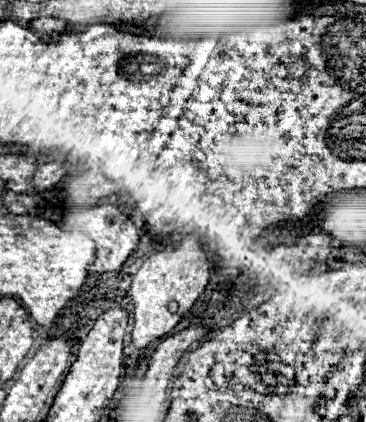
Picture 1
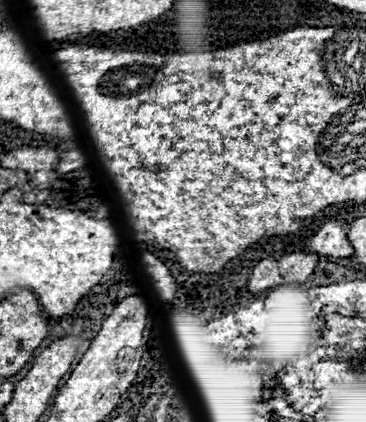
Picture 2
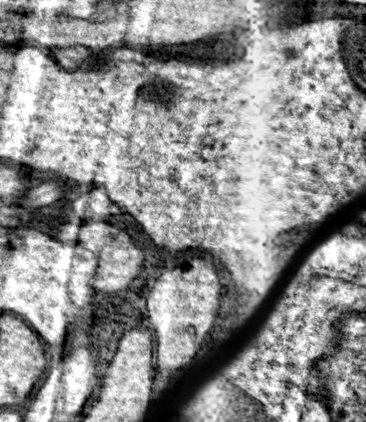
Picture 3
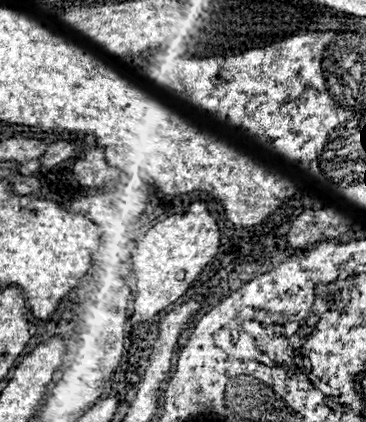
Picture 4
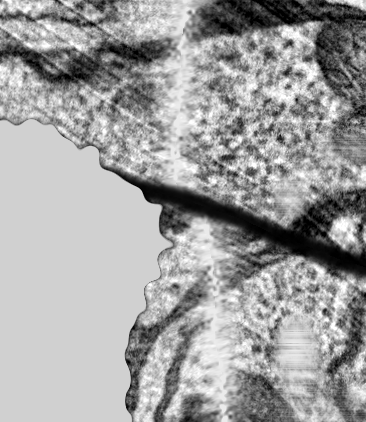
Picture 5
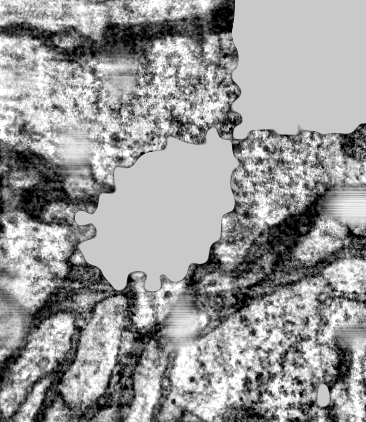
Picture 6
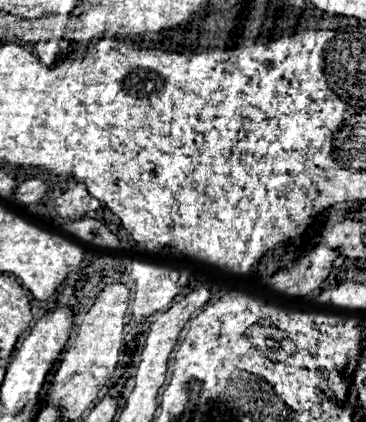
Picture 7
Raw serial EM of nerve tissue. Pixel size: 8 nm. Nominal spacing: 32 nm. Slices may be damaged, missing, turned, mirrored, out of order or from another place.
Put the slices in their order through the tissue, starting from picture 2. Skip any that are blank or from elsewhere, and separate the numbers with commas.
2, 4, 1, 7, 3, 5, 6

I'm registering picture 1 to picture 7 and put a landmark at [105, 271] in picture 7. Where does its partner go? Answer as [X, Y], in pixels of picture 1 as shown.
[106, 292]

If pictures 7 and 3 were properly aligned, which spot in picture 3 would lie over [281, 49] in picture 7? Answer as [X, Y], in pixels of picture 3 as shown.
[302, 37]

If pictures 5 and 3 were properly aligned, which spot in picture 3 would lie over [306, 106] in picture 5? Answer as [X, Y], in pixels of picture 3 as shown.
[334, 111]

